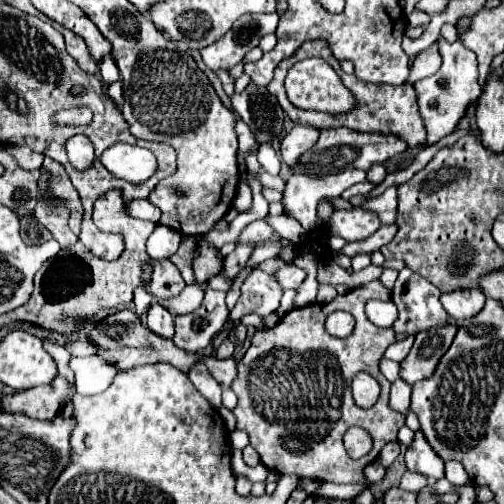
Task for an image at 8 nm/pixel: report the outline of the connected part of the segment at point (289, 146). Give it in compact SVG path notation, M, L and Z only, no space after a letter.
M296 124L282 140L282 146L280 146L280 154L282 154L282 160L288 164L288 166L294 166L300 158L302 152L306 152L308 148L312 148L318 140L318 134L320 130L314 128L314 126L304 126L304 124Z

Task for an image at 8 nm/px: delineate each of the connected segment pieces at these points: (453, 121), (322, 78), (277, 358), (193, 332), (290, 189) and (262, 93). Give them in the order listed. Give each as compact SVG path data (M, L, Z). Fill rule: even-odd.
M438 38L440 54L442 54L442 66L440 70L414 84L416 90L416 102L418 102L418 112L424 120L426 126L426 142L420 148L436 144L440 138L448 136L450 132L456 130L460 120L466 116L466 110L470 104L480 96L480 84L478 84L478 60L476 54L462 44L458 38L456 42L446 42L444 38Z
M304 60L290 68L286 76L286 94L298 108L306 110L322 110L332 114L346 113L356 105L355 98L342 86L338 74L324 60Z
M372 280L364 286L358 286L354 290L348 290L342 296L336 296L330 304L308 304L304 308L290 310L272 330L256 330L252 338L252 346L244 354L244 358L238 362L238 374L232 382L232 390L238 396L238 406L232 410L236 416L236 428L246 430L250 436L250 444L260 454L260 460L266 468L278 472L278 474L296 474L298 478L318 478L320 482L354 482L354 484L368 484L362 470L366 464L370 464L374 458L378 458L380 450L388 442L396 442L398 430L404 426L404 414L396 412L388 404L388 390L390 382L380 374L378 360L382 358L384 350L394 342L394 330L392 328L378 328L366 318L366 302L368 300L390 300L390 288L386 288L380 280ZM334 310L346 310L356 318L354 332L346 338L336 338L326 332L324 320ZM360 372L368 372L374 376L382 388L378 402L364 410L356 406L352 398L352 378ZM360 426L372 436L372 450L360 458L352 460L342 444L342 438L348 428Z
M206 288L204 304L196 312L180 314L174 318L174 344L188 352L200 352L206 346L210 346L216 332L222 328L230 314L224 298L226 292Z
M350 168L350 170L344 170L344 172L336 174L336 176L326 176L326 178L312 178L312 176L302 176L302 174L292 174L290 180L288 180L288 184L286 184L286 190L284 190L284 204L286 204L288 212L290 212L306 230L314 230L314 228L320 228L322 222L320 222L318 218L314 218L314 216L316 216L316 208L306 208L308 204L316 204L320 198L336 198L336 196L340 196L344 190L346 190L346 192L344 192L342 196L344 196L346 200L350 200L350 198L356 196L356 194L362 194L362 196L370 194L374 188L376 188L376 186L366 180L366 170L360 170L360 168Z
M248 84L242 94L232 96L232 108L250 126L258 148L282 136L284 110L278 104L276 96L272 96L266 88Z

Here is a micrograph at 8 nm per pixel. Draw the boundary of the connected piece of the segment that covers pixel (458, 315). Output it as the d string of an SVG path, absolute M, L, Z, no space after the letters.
M460 288L456 292L442 294L440 302L452 320L466 320L476 316L484 308L486 298L478 288Z

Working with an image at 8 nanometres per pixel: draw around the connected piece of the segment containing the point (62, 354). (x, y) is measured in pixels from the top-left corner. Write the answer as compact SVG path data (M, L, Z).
M44 340L44 350L54 358L54 362L58 364L58 372L64 374L70 382L74 380L74 372L66 366L68 360L70 360L70 354L60 346L60 344L54 344L52 340Z

